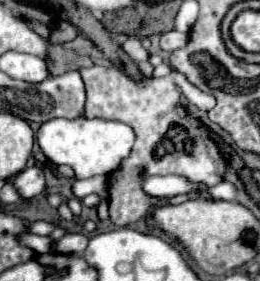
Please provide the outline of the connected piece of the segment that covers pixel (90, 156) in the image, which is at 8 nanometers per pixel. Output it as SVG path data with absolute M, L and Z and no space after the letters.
M51 119L41 125L37 133L41 151L57 165L69 165L75 171L75 179L87 179L93 175L111 175L123 159L131 153L135 133L131 127L119 121L105 119Z

